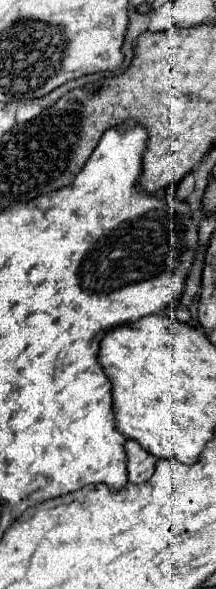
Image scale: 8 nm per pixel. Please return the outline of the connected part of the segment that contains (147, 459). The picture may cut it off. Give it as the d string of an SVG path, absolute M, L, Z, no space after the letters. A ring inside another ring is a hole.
M128 440L124 448L128 454L128 480L134 484L150 480L150 476L154 474L156 458L150 452L144 452L144 448L136 444L136 440Z

